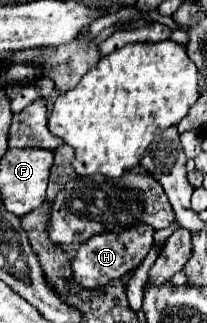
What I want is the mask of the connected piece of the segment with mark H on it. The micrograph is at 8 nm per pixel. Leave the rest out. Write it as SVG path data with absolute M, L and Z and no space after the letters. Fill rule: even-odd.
M136 226L122 232L104 232L92 236L88 242L84 242L72 260L72 272L76 282L80 282L86 288L98 288L108 284L114 278L122 278L124 274L136 270L136 266L146 258L148 250L152 248L152 226Z

